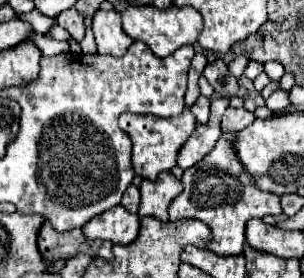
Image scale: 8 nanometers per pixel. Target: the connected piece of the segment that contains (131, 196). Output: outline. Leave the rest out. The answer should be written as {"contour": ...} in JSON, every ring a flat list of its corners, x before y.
{"contour":[[130,185,122,197,122,207,126,207,130,213,136,213,138,211,138,203,140,203,140,193,138,193,138,187]]}

